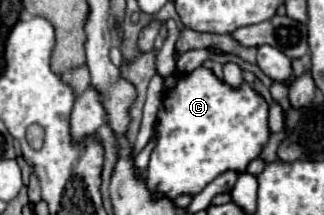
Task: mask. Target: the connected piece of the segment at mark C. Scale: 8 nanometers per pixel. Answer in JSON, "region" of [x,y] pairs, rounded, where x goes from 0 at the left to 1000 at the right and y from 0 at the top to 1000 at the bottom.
{"region":[[[617,307],[586,344],[562,344],[537,419],[506,419],[475,605],[488,670],[451,800],[457,874],[519,921],[611,902],[685,800],[753,800],[765,753],[796,735],[833,633],[827,484],[778,400],[747,391],[741,419],[722,419]]]}

